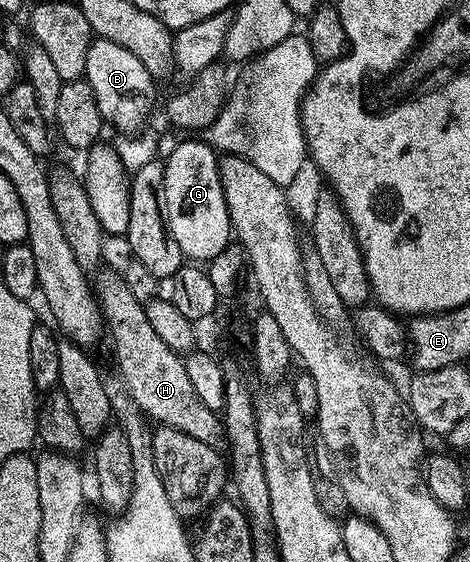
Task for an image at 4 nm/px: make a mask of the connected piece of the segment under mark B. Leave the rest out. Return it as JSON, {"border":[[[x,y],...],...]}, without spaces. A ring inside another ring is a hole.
{"border":[[[94,38],[87,49],[87,65],[83,76],[95,93],[95,101],[99,105],[99,113],[106,124],[118,127],[118,132],[136,131],[140,128],[149,110],[153,107],[154,72],[148,71],[135,57],[135,53],[123,49],[123,45],[115,45],[115,41]]]}

